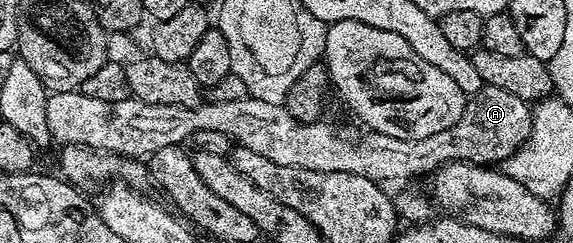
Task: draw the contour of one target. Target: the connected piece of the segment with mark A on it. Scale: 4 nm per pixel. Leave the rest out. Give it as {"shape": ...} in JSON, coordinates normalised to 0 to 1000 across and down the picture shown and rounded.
{"shape":[[[841,350],[838,379],[806,432],[801,494],[787,527],[752,543],[738,576],[703,576],[646,531],[628,551],[609,519],[586,519],[572,494],[524,502],[499,461],[496,432],[466,428],[466,412],[436,399],[394,420],[358,412],[333,444],[257,428],[230,395],[199,420],[159,412],[159,395],[140,370],[87,383],[82,412],[86,560],[106,601],[150,601],[155,617],[209,634],[213,650],[253,658],[277,626],[277,609],[328,588],[340,543],[389,543],[401,588],[438,609],[438,626],[452,626],[452,642],[466,642],[480,675],[543,708],[613,708],[660,757],[700,749],[733,716],[749,724],[784,667],[880,671],[920,576],[928,490],[925,424],[892,395],[892,379],[878,379],[878,362],[850,350]]]}

